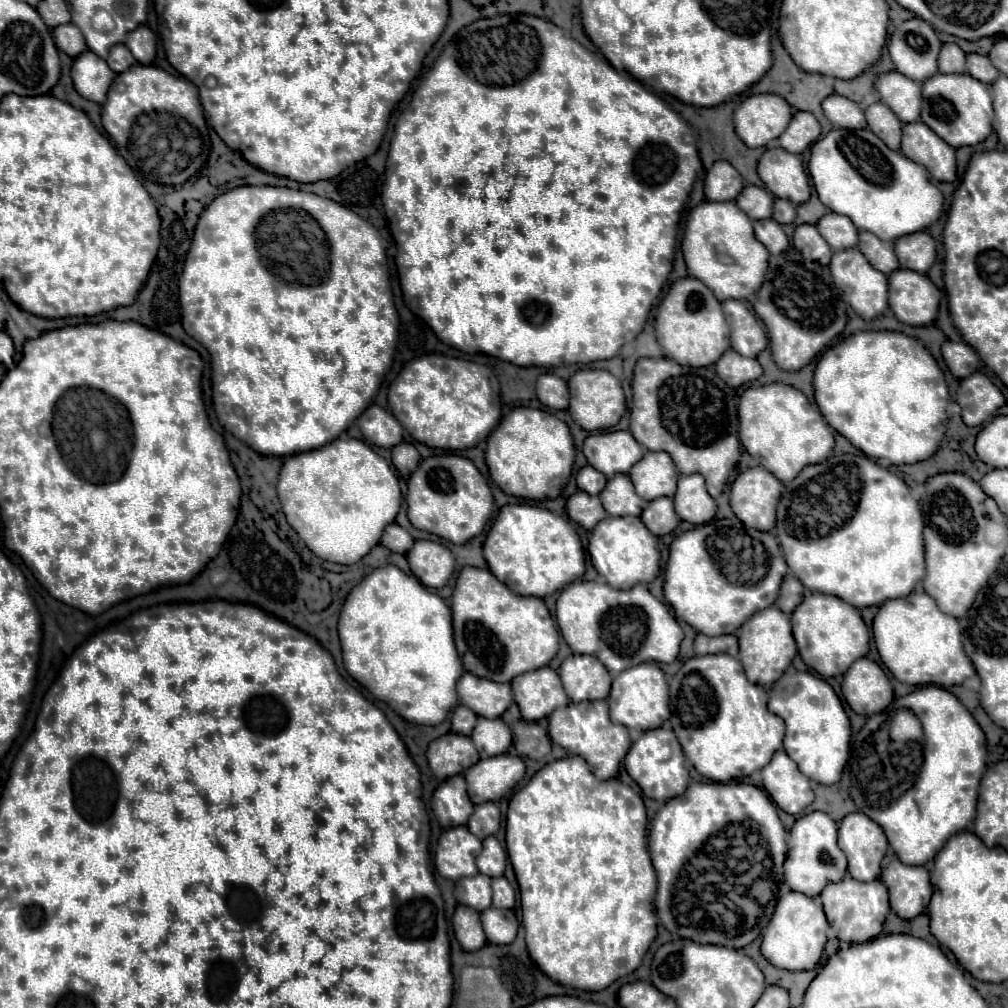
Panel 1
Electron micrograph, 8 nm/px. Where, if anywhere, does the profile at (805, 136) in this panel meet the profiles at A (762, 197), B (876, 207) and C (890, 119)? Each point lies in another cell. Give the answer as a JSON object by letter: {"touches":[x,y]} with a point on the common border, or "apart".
{"A":"apart","B":{"touches":[814,143]},"C":"apart"}

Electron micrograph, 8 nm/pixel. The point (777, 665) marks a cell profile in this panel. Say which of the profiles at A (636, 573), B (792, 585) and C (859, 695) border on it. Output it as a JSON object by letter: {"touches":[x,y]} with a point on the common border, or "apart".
{"A":"apart","B":{"touches":[782,610]},"C":"apart"}

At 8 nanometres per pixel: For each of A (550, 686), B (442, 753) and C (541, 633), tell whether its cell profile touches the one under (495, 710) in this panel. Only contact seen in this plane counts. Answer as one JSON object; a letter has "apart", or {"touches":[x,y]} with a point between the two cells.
{"A":{"touches":[512,693]},"B":"apart","C":{"touches":[486,678]}}

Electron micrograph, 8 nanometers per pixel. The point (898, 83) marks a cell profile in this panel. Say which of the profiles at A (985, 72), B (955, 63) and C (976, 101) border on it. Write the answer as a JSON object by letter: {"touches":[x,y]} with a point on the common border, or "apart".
{"A":"apart","B":"apart","C":{"touches":[921,101]}}

